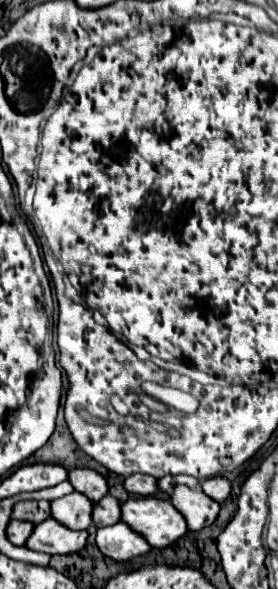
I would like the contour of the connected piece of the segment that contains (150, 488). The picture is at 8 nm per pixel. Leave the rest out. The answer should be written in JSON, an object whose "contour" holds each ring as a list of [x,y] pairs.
{"contour":[[[134,474],[124,480],[124,488],[132,494],[138,494],[138,496],[150,496],[150,494],[158,492],[158,480],[152,476]]]}

